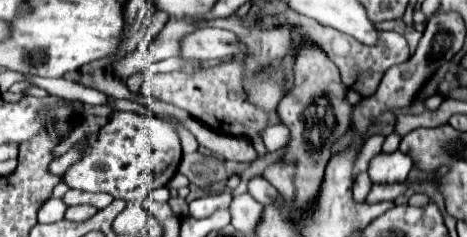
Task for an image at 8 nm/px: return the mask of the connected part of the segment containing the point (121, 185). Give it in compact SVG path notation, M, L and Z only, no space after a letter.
M113 112L109 122L99 130L93 150L77 164L73 164L61 180L69 188L85 192L111 192L115 198L139 202L147 198L153 188L167 186L177 172L181 160L179 132L171 122L157 116L143 116L135 112Z

